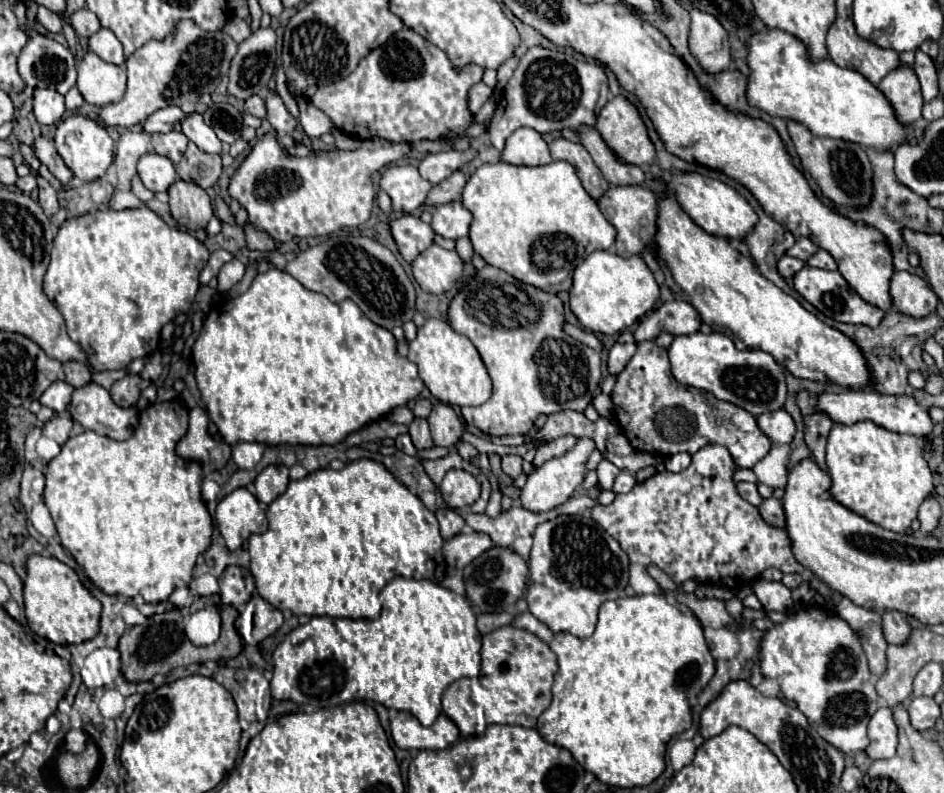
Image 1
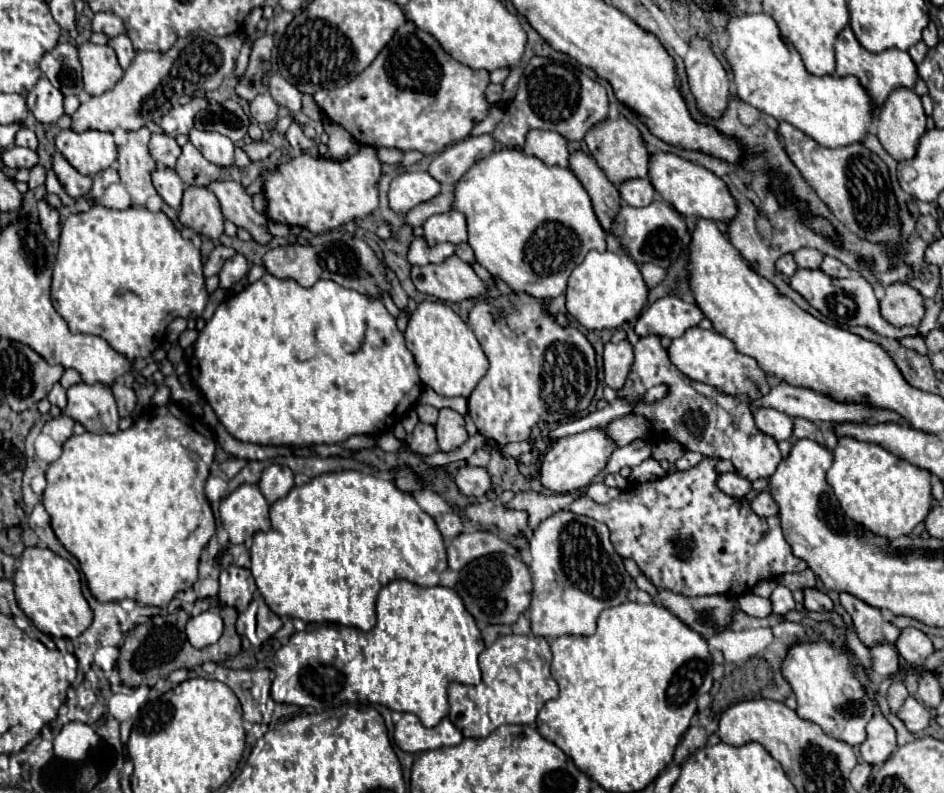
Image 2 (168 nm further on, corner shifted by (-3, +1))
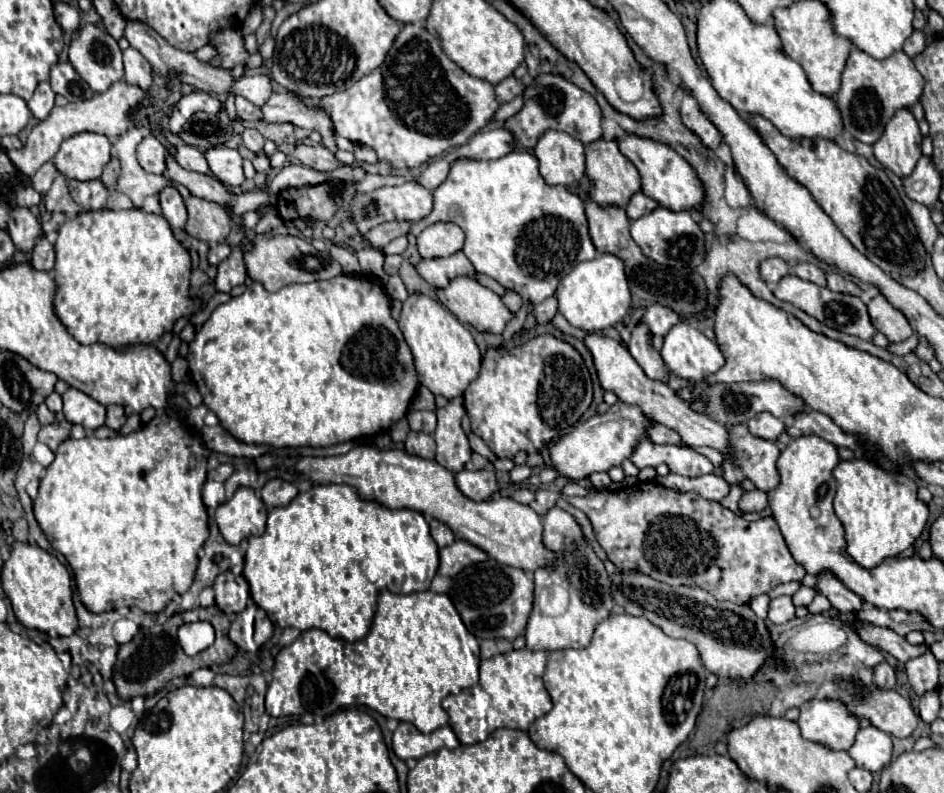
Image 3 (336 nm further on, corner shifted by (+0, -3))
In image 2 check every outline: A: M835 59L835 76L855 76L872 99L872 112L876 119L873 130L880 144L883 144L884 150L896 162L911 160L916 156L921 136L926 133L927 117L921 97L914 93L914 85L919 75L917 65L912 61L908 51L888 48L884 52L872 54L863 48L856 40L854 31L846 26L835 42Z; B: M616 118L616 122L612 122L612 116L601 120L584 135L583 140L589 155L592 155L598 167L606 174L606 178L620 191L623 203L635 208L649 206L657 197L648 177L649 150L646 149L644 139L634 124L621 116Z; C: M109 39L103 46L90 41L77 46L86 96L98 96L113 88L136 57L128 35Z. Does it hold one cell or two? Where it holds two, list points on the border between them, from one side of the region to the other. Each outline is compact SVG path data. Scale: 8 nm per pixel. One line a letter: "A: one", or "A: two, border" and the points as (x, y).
A: two, border (913, 89), (907, 87), (894, 89), (879, 107), (876, 120)
B: two, border (647, 177), (626, 179), (616, 186)
C: two, border (107, 42), (115, 52), (119, 65), (124, 70)

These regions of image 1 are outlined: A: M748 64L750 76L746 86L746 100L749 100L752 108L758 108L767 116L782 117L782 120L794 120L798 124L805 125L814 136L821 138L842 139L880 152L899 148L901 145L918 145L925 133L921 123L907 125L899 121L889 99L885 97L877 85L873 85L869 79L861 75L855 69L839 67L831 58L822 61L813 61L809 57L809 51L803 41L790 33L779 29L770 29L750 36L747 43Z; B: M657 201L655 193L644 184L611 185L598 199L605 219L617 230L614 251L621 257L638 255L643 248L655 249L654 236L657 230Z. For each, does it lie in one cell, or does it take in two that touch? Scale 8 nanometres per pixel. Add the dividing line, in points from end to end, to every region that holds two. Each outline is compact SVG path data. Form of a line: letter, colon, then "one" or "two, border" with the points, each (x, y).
A: one
B: one

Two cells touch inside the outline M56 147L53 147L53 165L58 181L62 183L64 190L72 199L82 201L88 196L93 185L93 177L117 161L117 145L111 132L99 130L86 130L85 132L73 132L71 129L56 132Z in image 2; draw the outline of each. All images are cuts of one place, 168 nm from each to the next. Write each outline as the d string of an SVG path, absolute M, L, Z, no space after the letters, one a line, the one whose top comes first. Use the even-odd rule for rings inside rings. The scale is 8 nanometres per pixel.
M71 129L56 132L56 147L54 151L62 154L68 163L72 165L80 174L94 177L98 172L116 165L117 145L111 132L99 130L86 130L85 132L73 132Z
M54 151L52 154L52 169L58 177L58 181L62 183L64 190L72 199L82 201L92 188L93 177L80 174L58 151Z

